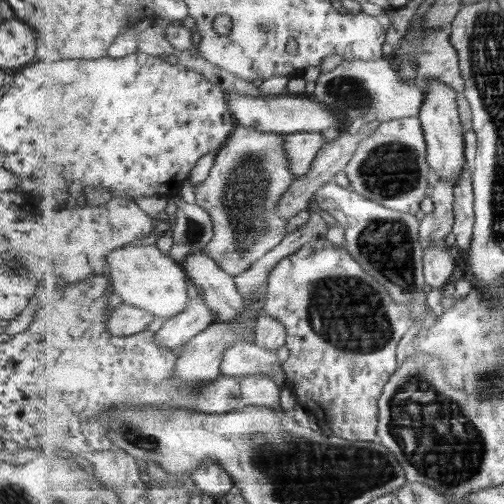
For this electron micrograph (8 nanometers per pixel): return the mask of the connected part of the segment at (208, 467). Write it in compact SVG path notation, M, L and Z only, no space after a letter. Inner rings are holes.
M206 460L192 478L204 494L210 494L215 500L225 496L235 485L233 477L216 460Z

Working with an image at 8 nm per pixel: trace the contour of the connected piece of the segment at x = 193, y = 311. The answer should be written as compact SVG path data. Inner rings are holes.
M201 294L191 299L190 302L189 307L181 314L163 323L156 333L157 344L181 349L215 322L211 308L207 306Z

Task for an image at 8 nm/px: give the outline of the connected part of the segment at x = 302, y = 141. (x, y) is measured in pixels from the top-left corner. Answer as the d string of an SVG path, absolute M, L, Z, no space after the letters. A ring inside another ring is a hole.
M297 132L285 134L284 137L284 147L290 158L289 170L296 179L300 179L311 170L317 153L325 144L324 137L319 132Z

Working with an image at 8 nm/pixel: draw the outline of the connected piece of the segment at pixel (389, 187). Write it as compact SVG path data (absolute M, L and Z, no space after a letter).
M419 117L400 118L385 121L371 136L363 140L344 172L349 180L350 189L357 194L392 210L417 214L421 210L421 202L425 200L430 190L429 182L427 182L427 175L431 172L429 164L428 144L421 119Z

